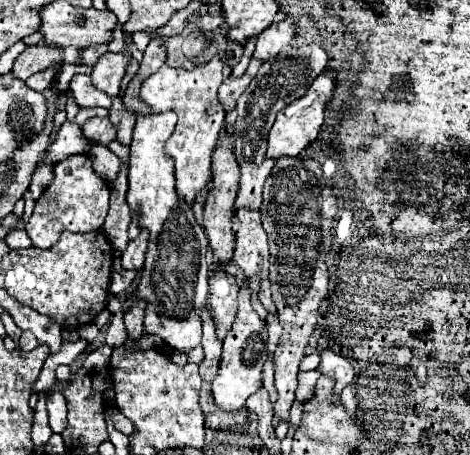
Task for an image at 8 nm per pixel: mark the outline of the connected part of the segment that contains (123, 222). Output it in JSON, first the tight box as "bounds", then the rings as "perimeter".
{"bounds":[103,166,131,252],"perimeter":[[[121,166],[121,172],[117,176],[117,180],[111,184],[111,208],[107,214],[107,220],[103,224],[103,232],[109,236],[109,242],[113,244],[113,248],[117,252],[123,252],[129,236],[127,236],[127,228],[131,224],[131,210],[125,202],[125,194],[127,194],[127,166]]]}

